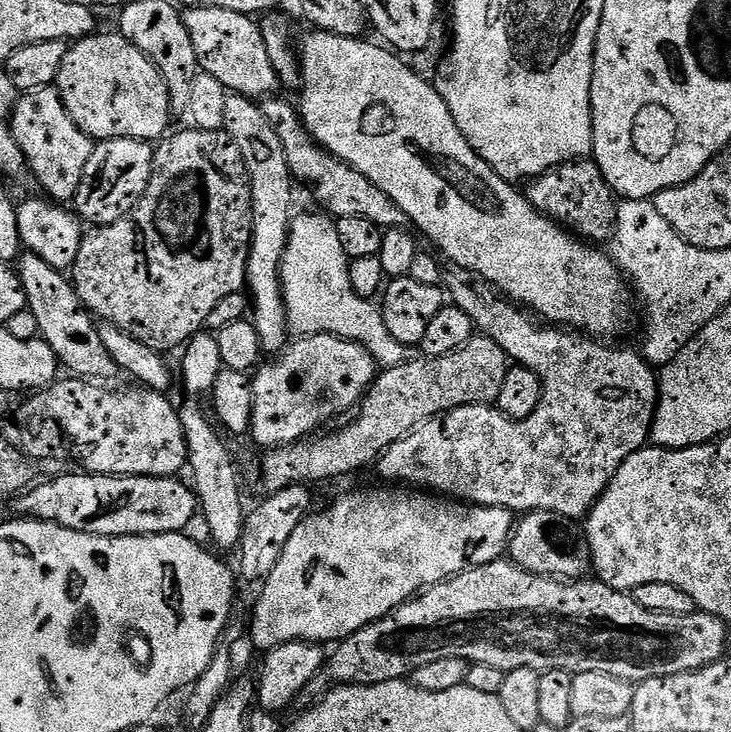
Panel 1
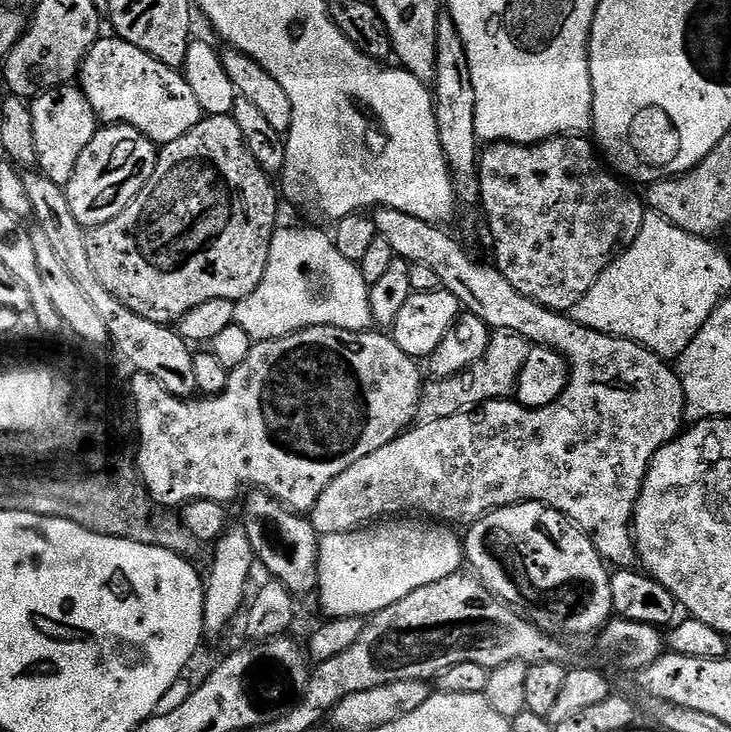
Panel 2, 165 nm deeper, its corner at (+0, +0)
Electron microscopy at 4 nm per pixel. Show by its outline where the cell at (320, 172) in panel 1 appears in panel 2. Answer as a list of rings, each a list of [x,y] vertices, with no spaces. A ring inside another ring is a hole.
[[[377,208],[371,213],[371,217],[372,221],[376,223],[376,235],[386,238],[386,243],[390,246],[390,250],[394,250],[396,257],[408,261],[409,264],[430,266],[430,270],[434,270],[434,274],[438,274],[440,288],[454,294],[454,298],[458,298],[463,311],[482,318],[482,322],[486,322],[489,329],[514,330],[514,334],[522,334],[533,345],[552,348],[554,351],[563,354],[564,360],[568,363],[570,369],[568,385],[566,390],[562,390],[562,394],[557,400],[550,402],[550,406],[523,408],[516,403],[515,399],[505,398],[492,400],[489,404],[481,404],[475,410],[459,412],[450,418],[426,420],[409,427],[401,432],[397,440],[392,440],[386,446],[382,446],[382,450],[374,450],[374,454],[366,454],[366,458],[354,462],[354,466],[350,466],[350,470],[342,470],[342,474],[338,474],[338,478],[334,478],[334,482],[330,482],[330,486],[326,486],[326,490],[322,490],[318,502],[314,502],[310,513],[316,535],[323,538],[339,532],[355,532],[357,528],[367,525],[377,518],[396,518],[401,514],[419,514],[421,517],[431,518],[436,522],[452,522],[448,520],[475,522],[484,513],[492,512],[495,508],[505,508],[511,504],[545,504],[548,508],[561,512],[567,520],[572,521],[577,528],[585,532],[590,538],[590,542],[598,550],[600,557],[609,565],[615,566],[617,569],[632,568],[637,563],[636,537],[632,535],[632,515],[636,512],[636,503],[640,497],[648,467],[654,458],[654,454],[658,450],[662,450],[664,444],[675,440],[686,424],[684,418],[684,391],[675,367],[671,363],[665,362],[661,357],[654,355],[649,348],[643,348],[641,344],[635,344],[632,340],[627,340],[621,336],[611,336],[610,334],[602,334],[598,330],[590,330],[573,320],[571,315],[555,312],[530,298],[526,298],[526,294],[514,290],[514,286],[510,286],[510,282],[506,282],[506,278],[500,272],[499,267],[492,265],[491,268],[490,265],[475,260],[450,233],[443,232],[445,229],[439,224],[422,222],[422,218],[402,214],[402,210],[394,210],[393,208]]]

